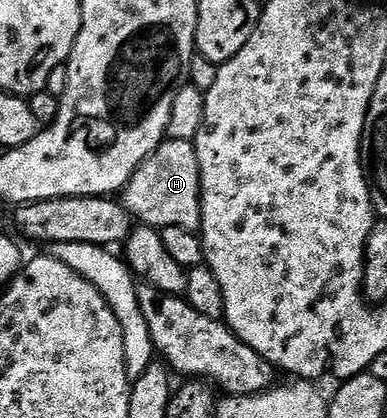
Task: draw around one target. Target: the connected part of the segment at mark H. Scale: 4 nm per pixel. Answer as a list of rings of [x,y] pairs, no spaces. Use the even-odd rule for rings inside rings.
[[[166,139],[137,167],[119,199],[134,221],[158,230],[179,226],[188,232],[201,231],[201,175],[199,158],[191,140]]]

